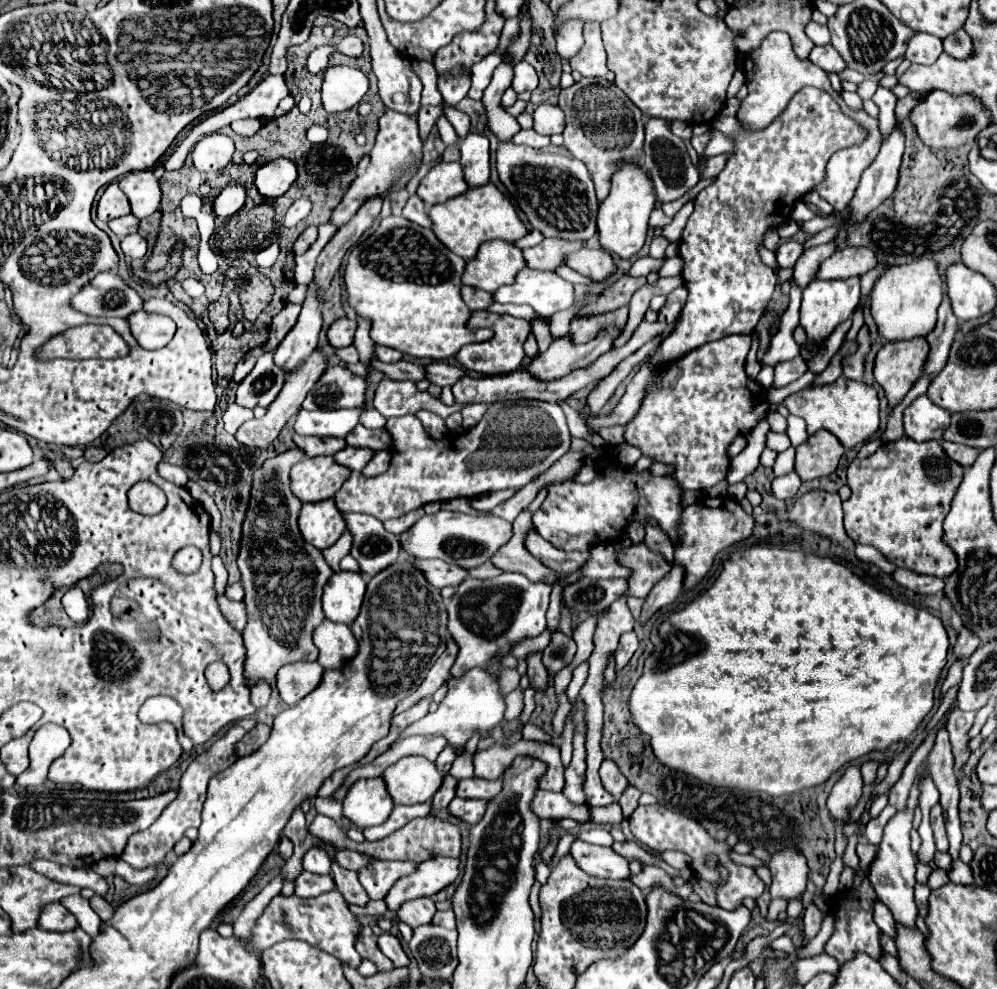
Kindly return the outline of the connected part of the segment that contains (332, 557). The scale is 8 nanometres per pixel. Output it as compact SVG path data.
M344 532L344 536L340 536L336 544L332 544L332 546L326 548L326 550L322 550L322 556L324 556L326 564L328 564L334 572L340 572L340 566L338 566L340 560L342 560L346 554L350 554L350 540L352 540L350 532Z

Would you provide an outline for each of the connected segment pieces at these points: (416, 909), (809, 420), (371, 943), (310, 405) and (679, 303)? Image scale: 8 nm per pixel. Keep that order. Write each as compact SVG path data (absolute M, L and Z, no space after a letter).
M416 898L416 900L404 902L396 914L398 914L398 920L406 922L410 928L418 928L422 924L430 924L434 912L436 912L436 906L430 898Z
M840 376L832 384L816 386L816 388L804 388L784 400L790 414L796 414L806 420L808 434L814 434L818 430L830 430L844 448L856 448L858 444L864 444L880 426L880 402L878 392L872 386L866 386L858 380L848 380Z
M364 924L364 926L360 928L360 932L358 932L356 950L358 950L358 954L360 954L362 958L372 960L372 962L378 966L378 972L388 972L388 970L394 968L394 964L380 952L376 938L378 938L376 932L374 932L368 924Z
M330 366L322 378L308 392L302 408L306 410L340 410L340 408L358 408L364 404L366 380L352 374L346 366Z
M684 286L672 290L668 296L666 296L666 304L662 306L662 310L658 312L658 320L660 322L670 322L670 320L676 320L676 316L680 314L682 306L686 304L686 298L688 298L688 292Z

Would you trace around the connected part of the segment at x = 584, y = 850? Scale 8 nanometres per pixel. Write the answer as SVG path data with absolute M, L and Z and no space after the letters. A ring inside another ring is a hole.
M574 840L568 854L590 876L600 876L600 878L630 878L628 860L624 860L612 848L592 846L592 844L586 844L582 840Z

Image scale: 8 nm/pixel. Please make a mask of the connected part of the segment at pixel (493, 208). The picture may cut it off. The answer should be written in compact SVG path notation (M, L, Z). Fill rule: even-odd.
M492 182L484 184L482 188L468 190L466 194L456 196L446 204L436 204L428 210L428 214L434 224L434 232L438 240L442 240L442 244L446 244L454 254L462 256L464 260L472 260L482 242L496 238L506 242L516 242L528 234L528 228L520 220L510 198L504 196Z

